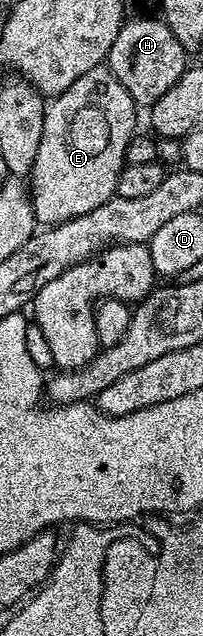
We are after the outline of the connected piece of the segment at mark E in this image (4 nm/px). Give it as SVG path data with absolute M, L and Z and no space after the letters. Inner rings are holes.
M102 65L83 73L63 94L56 96L46 106L43 117L43 137L39 137L39 154L35 156L32 173L27 176L27 186L31 192L33 218L38 224L53 227L75 217L99 209L108 199L117 194L119 173L124 169L127 145L138 130L138 104L123 89L108 66Z

